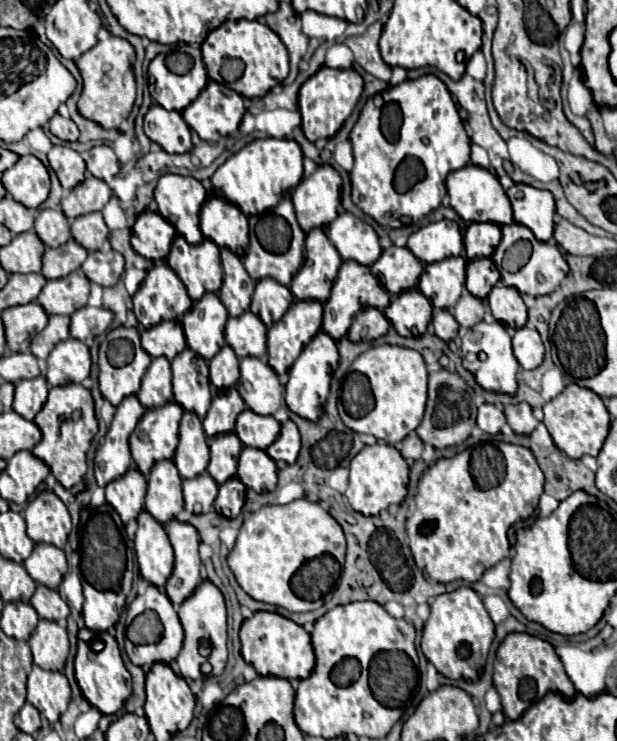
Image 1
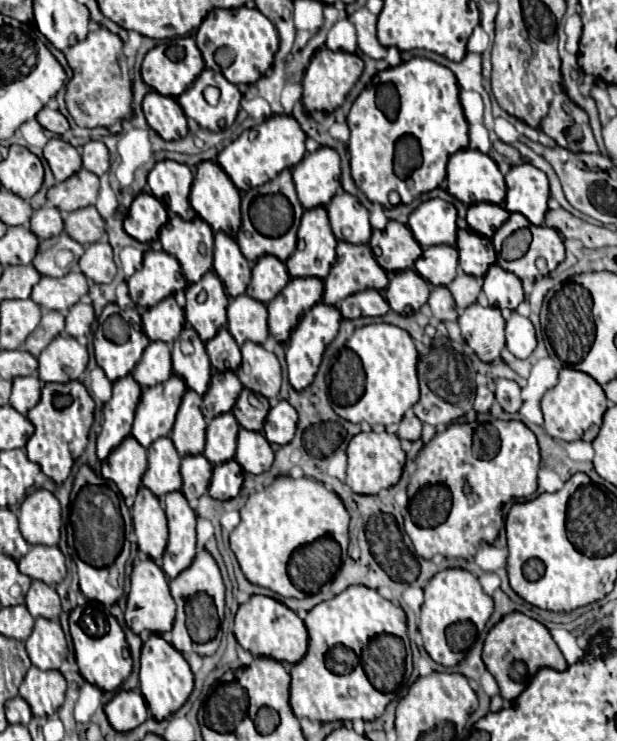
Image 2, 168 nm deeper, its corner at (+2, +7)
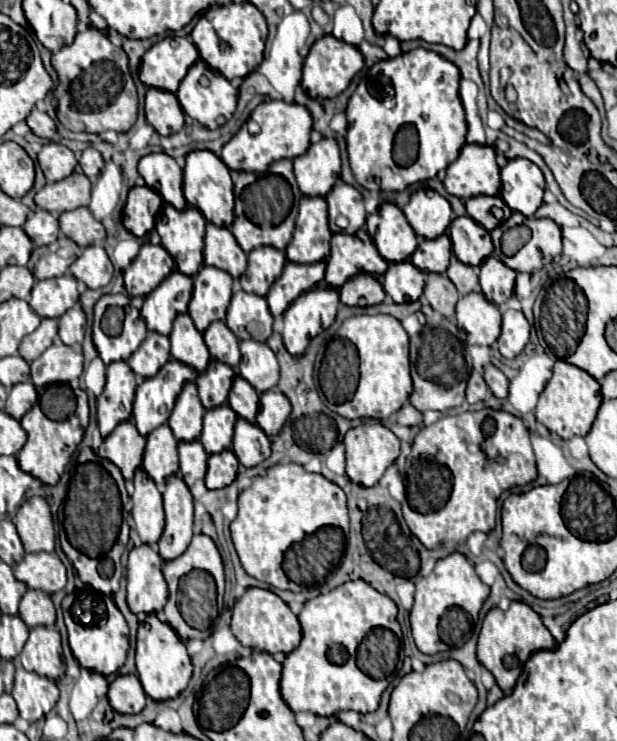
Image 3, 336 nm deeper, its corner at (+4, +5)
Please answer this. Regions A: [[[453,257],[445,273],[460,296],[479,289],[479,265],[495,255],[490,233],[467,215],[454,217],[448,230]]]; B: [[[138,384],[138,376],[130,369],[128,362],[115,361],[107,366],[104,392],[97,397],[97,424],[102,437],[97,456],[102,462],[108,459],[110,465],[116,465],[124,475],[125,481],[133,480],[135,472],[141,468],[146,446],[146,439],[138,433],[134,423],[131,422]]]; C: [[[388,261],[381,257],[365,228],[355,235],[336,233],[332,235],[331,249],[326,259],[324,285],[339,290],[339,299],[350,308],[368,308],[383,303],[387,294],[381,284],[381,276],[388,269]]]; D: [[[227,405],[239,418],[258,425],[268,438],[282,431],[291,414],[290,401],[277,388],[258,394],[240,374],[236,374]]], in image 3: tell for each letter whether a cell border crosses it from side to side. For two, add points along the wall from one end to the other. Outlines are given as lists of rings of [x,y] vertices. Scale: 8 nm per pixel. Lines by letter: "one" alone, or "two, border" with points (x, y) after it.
A: two, border (453, 256), (465, 264), (477, 269)
B: two, border (130, 420), (121, 422), (102, 440)
C: two, border (379, 279), (365, 272), (360, 272), (352, 276), (339, 290)
D: two, border (260, 394), (259, 407), (255, 414), (255, 423)

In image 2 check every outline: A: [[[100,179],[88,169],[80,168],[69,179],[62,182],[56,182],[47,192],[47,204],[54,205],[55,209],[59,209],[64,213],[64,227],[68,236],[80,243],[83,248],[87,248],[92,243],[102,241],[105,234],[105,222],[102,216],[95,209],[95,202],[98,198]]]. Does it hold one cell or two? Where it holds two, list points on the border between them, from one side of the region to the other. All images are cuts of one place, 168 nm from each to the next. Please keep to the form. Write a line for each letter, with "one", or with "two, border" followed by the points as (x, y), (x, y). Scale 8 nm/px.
A: two, border (94, 206), (88, 205), (76, 208), (64, 215)

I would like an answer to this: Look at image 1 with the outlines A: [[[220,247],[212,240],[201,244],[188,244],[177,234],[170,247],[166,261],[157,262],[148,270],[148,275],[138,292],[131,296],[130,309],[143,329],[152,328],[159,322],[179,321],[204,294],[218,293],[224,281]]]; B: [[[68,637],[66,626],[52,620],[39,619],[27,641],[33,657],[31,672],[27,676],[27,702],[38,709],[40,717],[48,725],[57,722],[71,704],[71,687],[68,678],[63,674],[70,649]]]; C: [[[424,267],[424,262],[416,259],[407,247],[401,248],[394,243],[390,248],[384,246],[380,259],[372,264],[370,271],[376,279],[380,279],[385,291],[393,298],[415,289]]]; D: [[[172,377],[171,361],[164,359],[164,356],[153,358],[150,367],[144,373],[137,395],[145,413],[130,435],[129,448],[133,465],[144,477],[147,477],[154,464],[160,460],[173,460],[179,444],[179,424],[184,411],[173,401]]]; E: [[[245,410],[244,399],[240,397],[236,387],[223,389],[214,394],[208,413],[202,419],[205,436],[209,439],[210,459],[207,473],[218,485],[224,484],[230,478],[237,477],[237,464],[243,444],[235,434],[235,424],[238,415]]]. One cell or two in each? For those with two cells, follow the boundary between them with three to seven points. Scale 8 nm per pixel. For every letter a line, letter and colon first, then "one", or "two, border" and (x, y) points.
A: two, border (164, 262), (176, 274), (183, 284), (187, 295), (193, 301)
B: two, border (33, 664), (36, 663), (43, 669), (56, 670), (62, 673)
C: one
D: two, border (172, 401), (168, 401), (159, 407), (145, 409)
E: two, border (234, 432), (217, 435), (209, 441)

